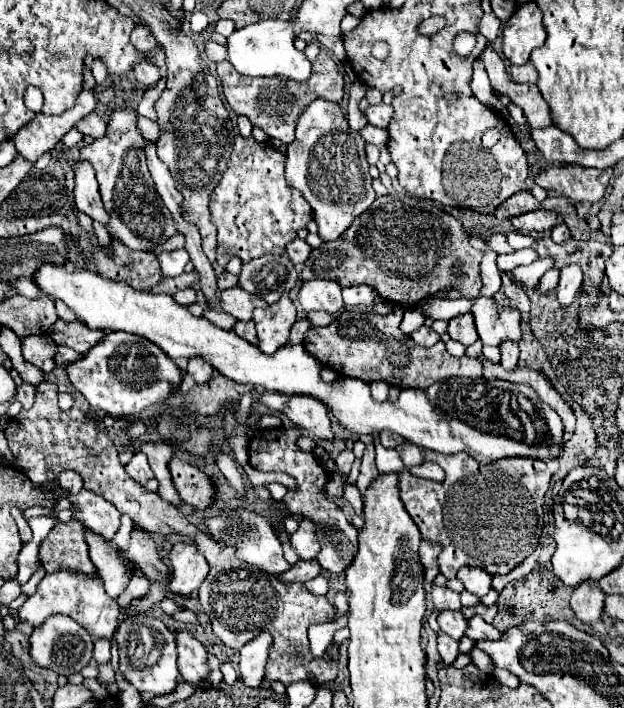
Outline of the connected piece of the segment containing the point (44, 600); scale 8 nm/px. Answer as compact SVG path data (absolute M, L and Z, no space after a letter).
M58 570L54 574L46 574L46 578L38 584L36 594L28 596L28 600L22 604L18 616L32 626L40 626L50 614L66 614L72 620L80 622L80 626L84 626L92 638L110 638L120 622L120 611L116 610L113 609L113 599L104 592L102 580L98 576Z

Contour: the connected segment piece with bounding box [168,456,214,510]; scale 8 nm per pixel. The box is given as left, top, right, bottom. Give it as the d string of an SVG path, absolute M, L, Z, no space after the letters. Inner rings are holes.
M176 456L170 460L168 468L172 474L172 482L184 502L188 502L200 510L210 504L214 488L212 488L210 478L202 470L198 470L196 466L192 466L188 462L178 460Z

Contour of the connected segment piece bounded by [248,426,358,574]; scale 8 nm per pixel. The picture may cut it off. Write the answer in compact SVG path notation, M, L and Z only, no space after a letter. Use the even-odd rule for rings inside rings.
M296 426L258 430L258 434L252 436L252 440L248 444L250 464L256 470L284 472L284 474L288 474L288 476L292 476L296 480L296 488L288 490L288 494L284 496L286 508L288 508L290 514L300 514L300 516L308 518L314 524L318 542L322 546L316 560L320 562L320 566L324 570L328 570L332 574L338 574L338 572L344 572L344 568L352 562L352 558L358 552L358 540L356 540L358 530L346 520L342 508L334 500L328 498L324 486L330 480L330 474L322 464L318 464L318 460L316 460L316 456L312 452L300 450L300 446L296 444L300 436L302 436L302 432Z

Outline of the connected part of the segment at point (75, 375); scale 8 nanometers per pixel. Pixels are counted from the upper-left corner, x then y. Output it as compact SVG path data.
M108 332L82 360L66 366L66 376L72 386L86 396L92 408L104 410L110 416L142 412L146 406L168 398L180 384L178 366L156 344L124 332Z

